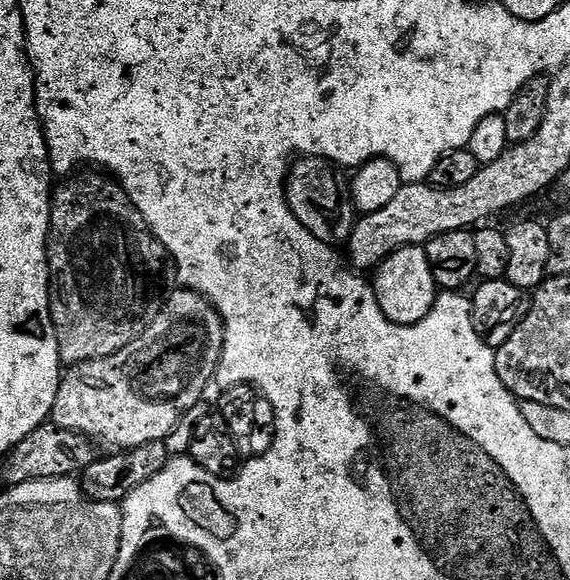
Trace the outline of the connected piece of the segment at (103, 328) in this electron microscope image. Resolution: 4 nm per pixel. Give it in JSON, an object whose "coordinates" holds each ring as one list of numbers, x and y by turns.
{"coordinates":[[76,172,71,175,76,175,76,177,71,177,68,181,61,182,60,185,58,182,51,194,51,230,47,236,47,266,51,268,51,318,57,335,59,359,67,367,108,357,125,347,129,347,129,343,136,341,151,326,153,319,157,319,157,315,163,310,165,298,169,293,169,288,167,289,167,265,169,269,167,248,159,242,157,235,153,235,149,223,145,223,141,211,137,211,137,207,131,201,131,196,128,195,122,184,106,172,95,172,99,173]]}

